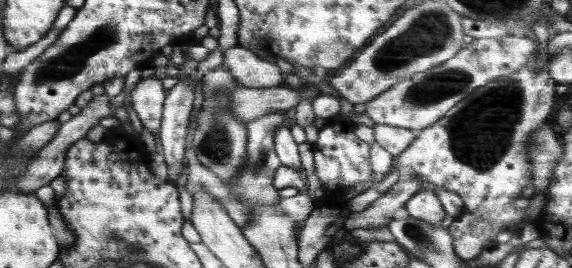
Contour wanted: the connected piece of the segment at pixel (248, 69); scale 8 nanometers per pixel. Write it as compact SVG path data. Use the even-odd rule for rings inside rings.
M239 44L223 52L223 66L239 84L247 88L271 88L284 84L285 76L277 65L265 61Z

